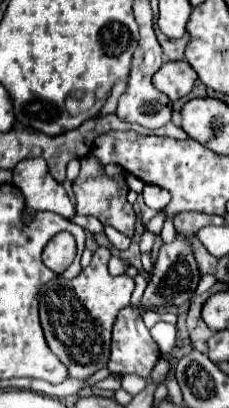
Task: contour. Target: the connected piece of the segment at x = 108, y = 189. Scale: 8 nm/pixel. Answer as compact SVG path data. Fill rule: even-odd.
M93 154L80 160L81 170L77 179L72 183L74 197L76 198L76 213L80 215L92 215L104 225L116 227L120 233L132 237L134 235L134 223L136 215L132 211L132 205L126 201L128 185L122 175L109 177L104 171L104 167L98 162Z

